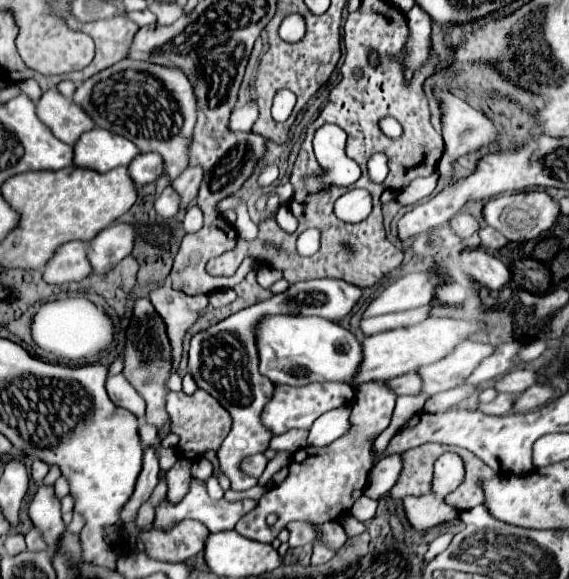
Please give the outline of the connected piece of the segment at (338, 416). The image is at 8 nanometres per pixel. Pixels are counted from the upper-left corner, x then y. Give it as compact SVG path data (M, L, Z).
M339 406L319 416L309 432L309 446L327 446L351 430L351 408Z

